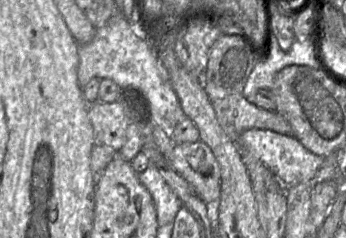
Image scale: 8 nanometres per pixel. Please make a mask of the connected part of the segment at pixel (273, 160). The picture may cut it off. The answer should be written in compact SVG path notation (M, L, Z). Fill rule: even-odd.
M248 129L242 133L236 143L242 153L253 155L261 160L284 186L310 182L316 176L325 158L306 149L294 136L268 129Z

